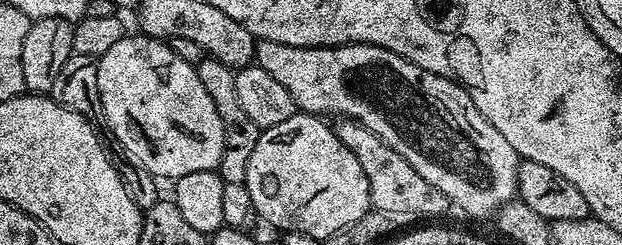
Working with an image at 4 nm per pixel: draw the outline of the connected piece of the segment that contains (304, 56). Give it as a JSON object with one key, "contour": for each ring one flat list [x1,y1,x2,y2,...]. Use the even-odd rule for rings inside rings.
{"contour":[[261,39,255,45,254,62,261,69,265,69,265,73,269,73,269,77,274,77,289,92,289,97,293,97,295,106,300,112,320,117,335,115,334,117,355,119,361,125,373,129,373,133,377,133,377,137,381,137,381,141,385,141,385,145,389,145,389,149,401,153,401,157,405,157,405,161,409,161,409,165,413,165,413,169,417,169,417,173,421,173,421,177,425,177,425,181,429,181,429,185,433,185,433,189,441,189,441,193,445,193,448,204,455,206,456,203,465,214,472,215,475,219,483,219,486,215,491,217,505,204,516,198,519,190,519,165,521,162,519,155,513,149,513,145,509,145,509,141,505,141,505,137,501,137,501,133,497,133,497,129,493,129,493,125,489,125,489,121,485,121,481,109,477,109,477,105,473,105,473,97,460,83,454,83,451,79,441,77,437,73,429,73,429,69,421,69,417,65,413,65,413,61,409,61,389,49,381,49,377,45,368,43,346,43,336,47,302,47,301,45,281,45,281,41]]}

